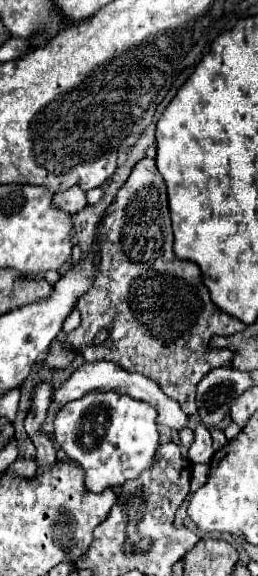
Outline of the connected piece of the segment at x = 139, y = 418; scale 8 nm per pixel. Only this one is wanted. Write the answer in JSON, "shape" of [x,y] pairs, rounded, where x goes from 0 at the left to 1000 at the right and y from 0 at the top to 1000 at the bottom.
{"shape":[[[364,679],[302,696],[271,696],[233,710],[209,727],[209,762],[256,783],[256,790],[295,800],[333,821],[333,849],[357,856],[395,856],[403,849],[473,849],[473,842],[519,828],[535,828],[558,814],[581,814],[605,800],[605,786],[620,776],[620,755],[605,738],[605,710],[535,696],[473,679]]]}

